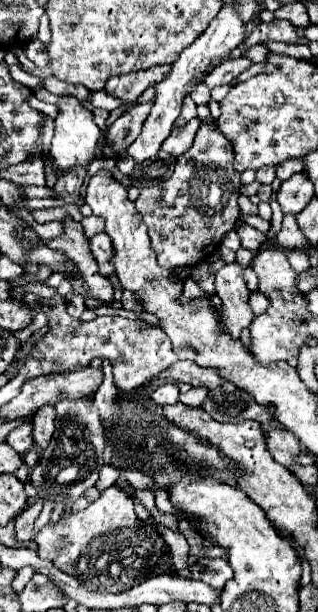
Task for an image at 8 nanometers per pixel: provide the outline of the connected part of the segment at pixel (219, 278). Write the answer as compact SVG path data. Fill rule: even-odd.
M237 262L225 264L215 274L215 292L223 300L223 328L233 338L239 338L239 332L251 324L253 312L247 304L249 290L243 280L243 268Z

